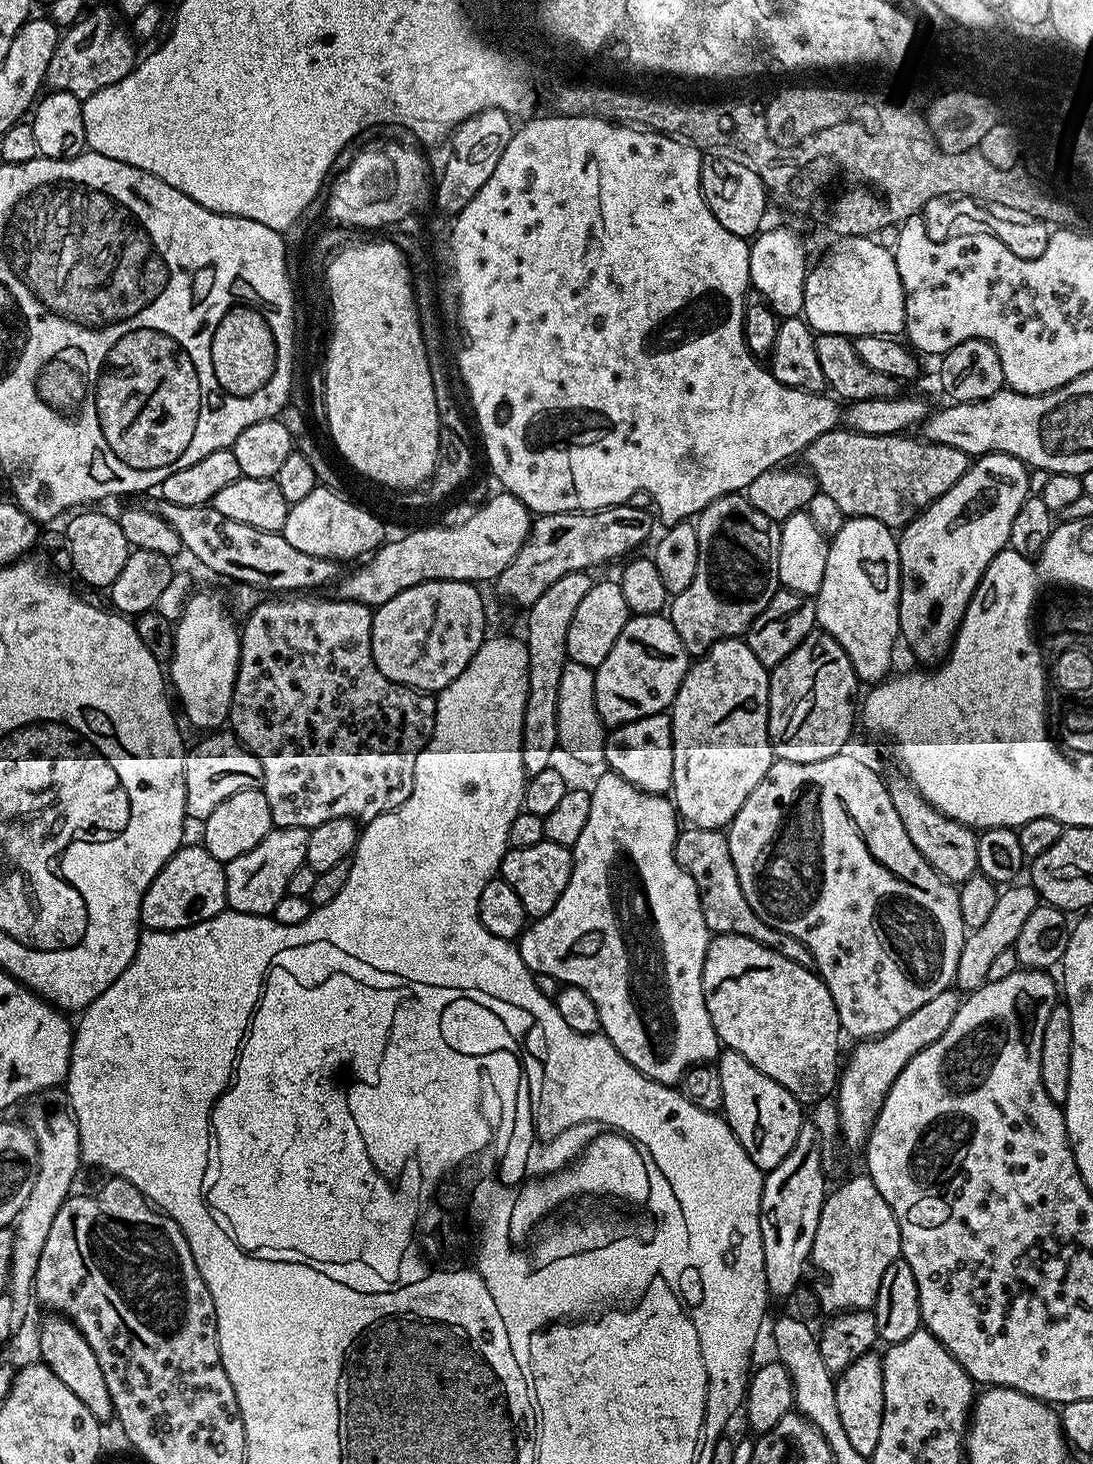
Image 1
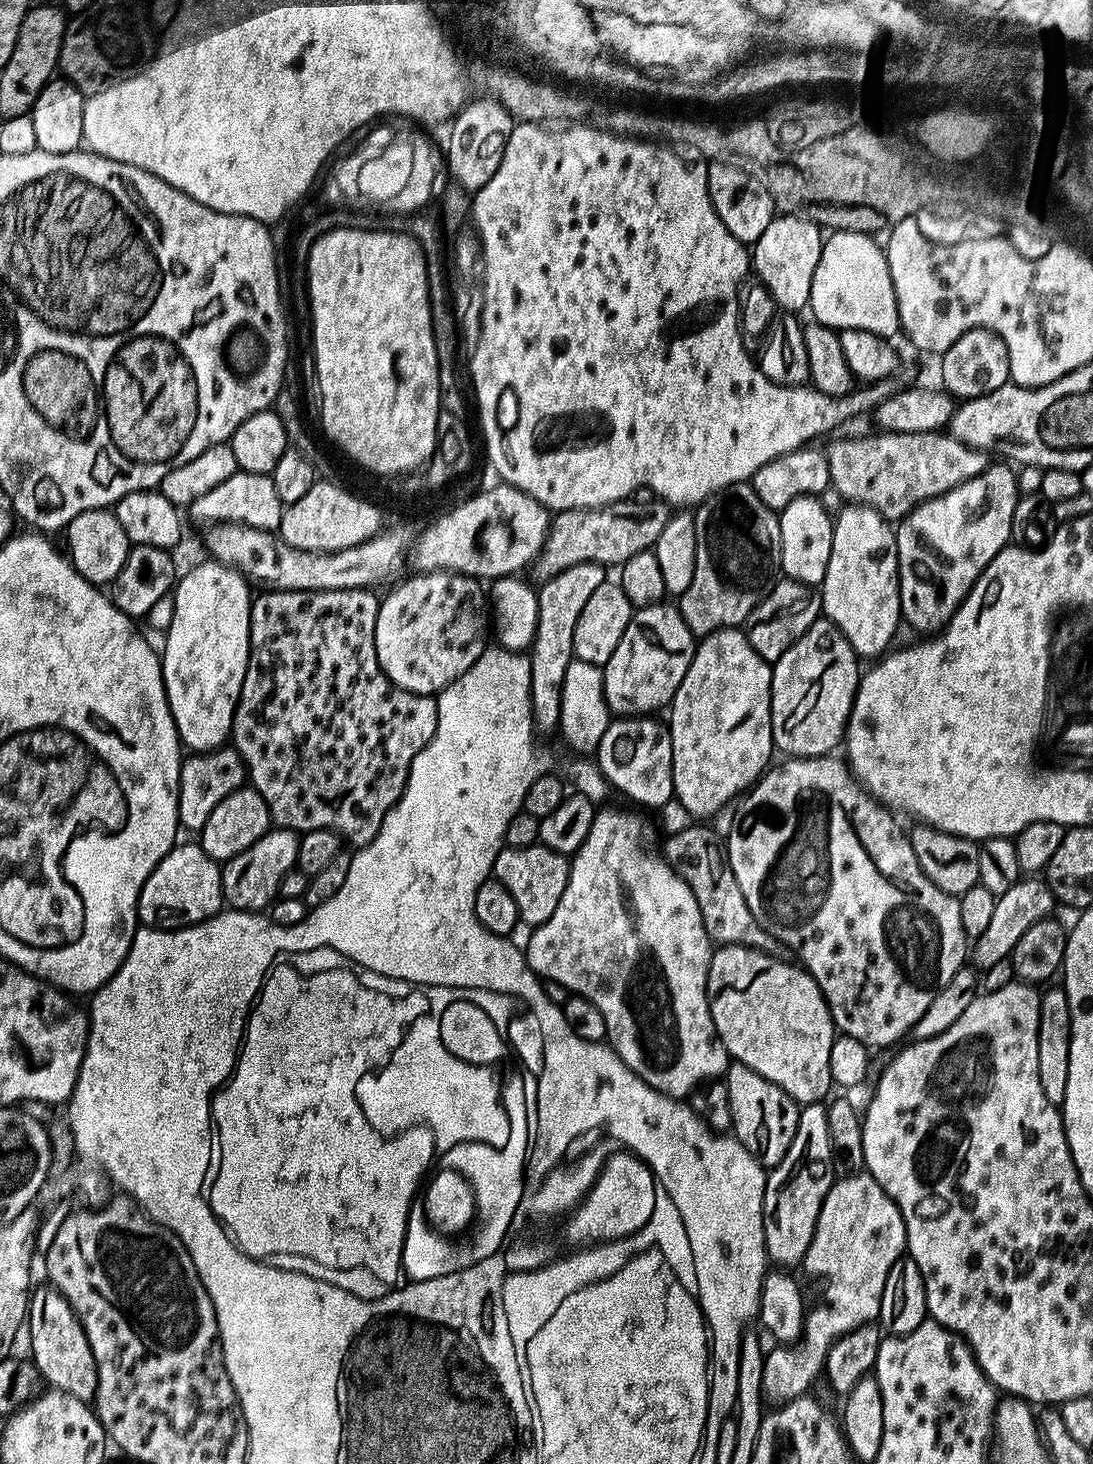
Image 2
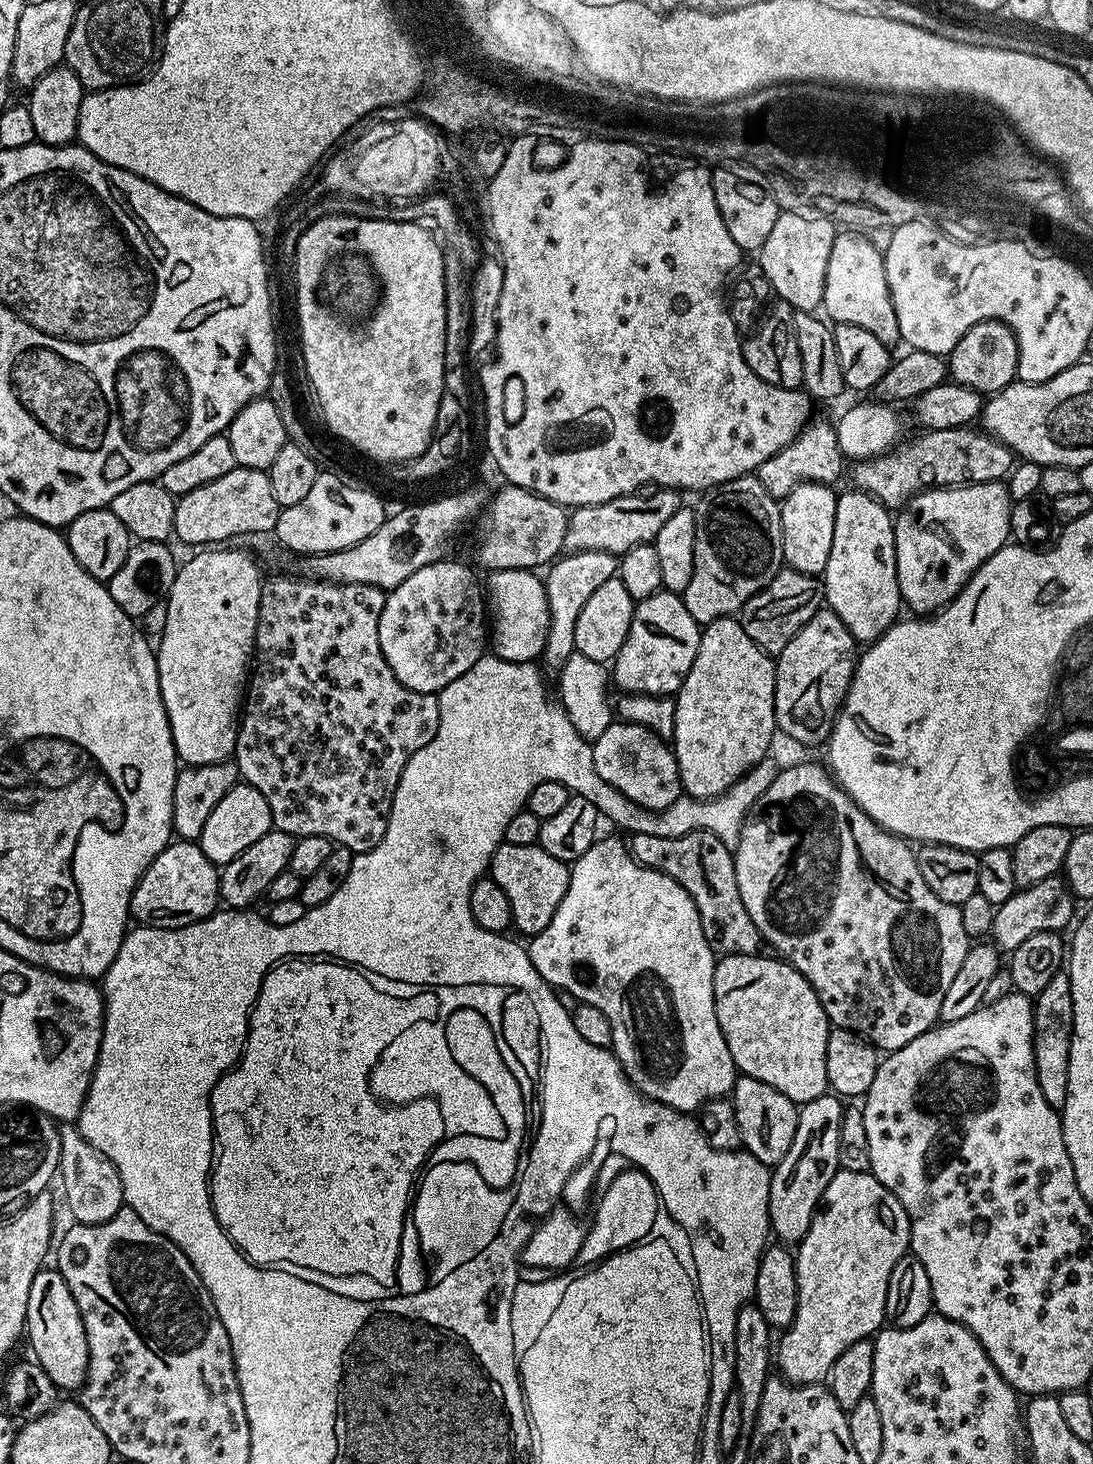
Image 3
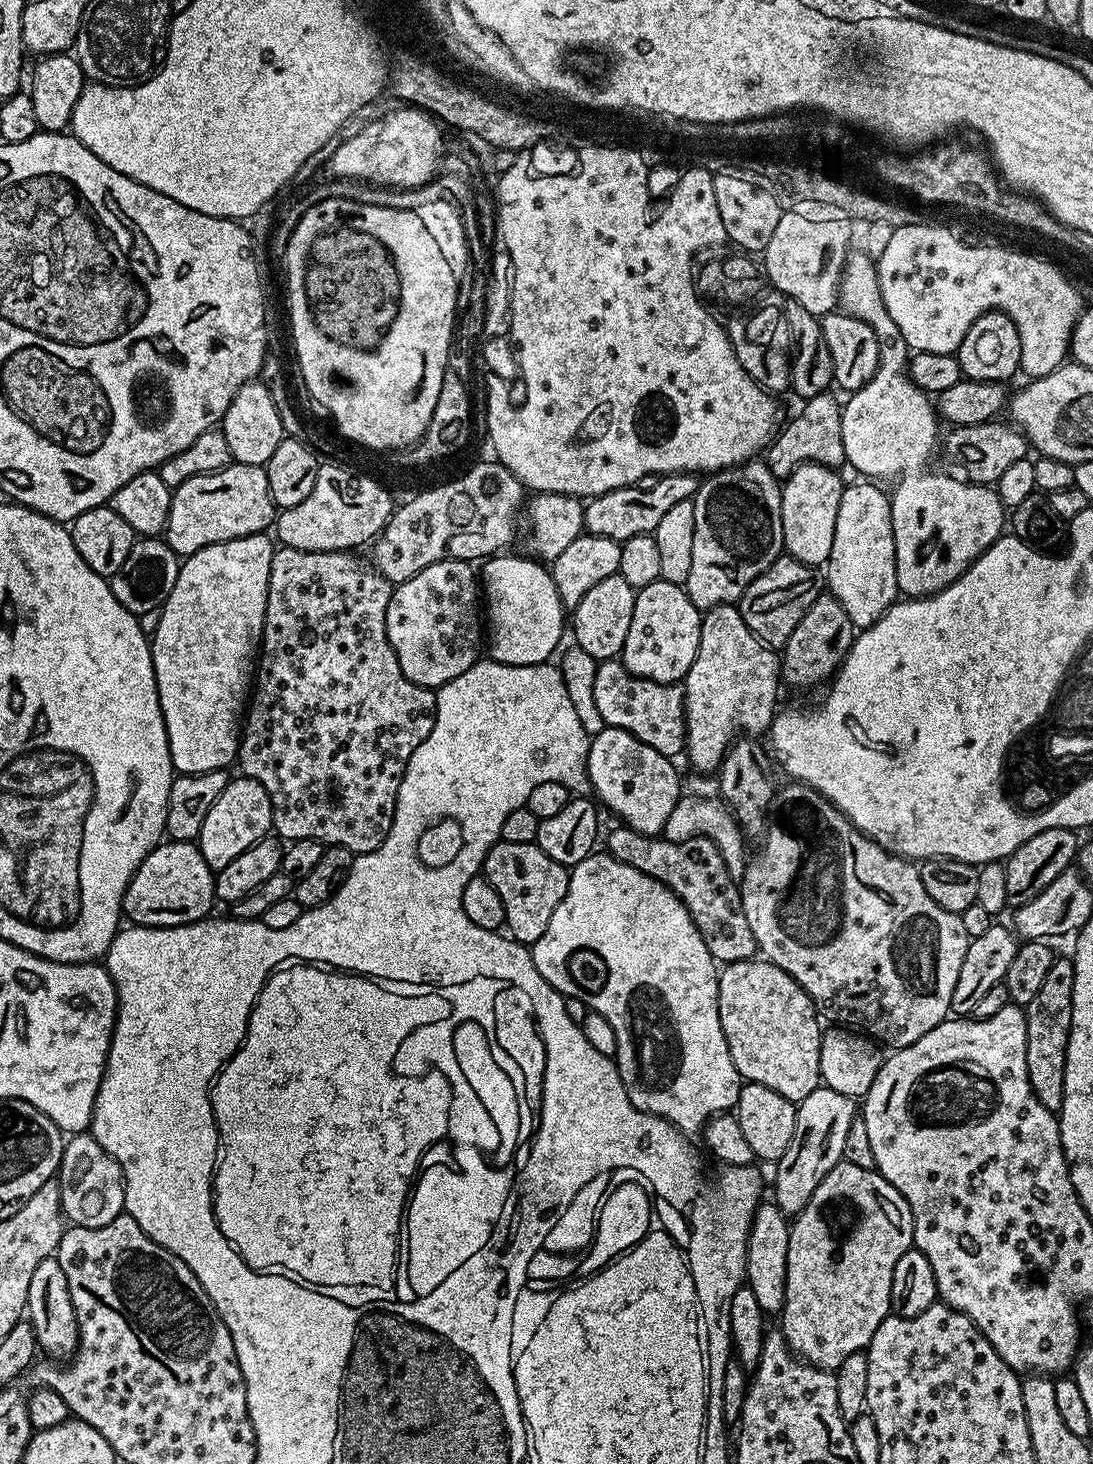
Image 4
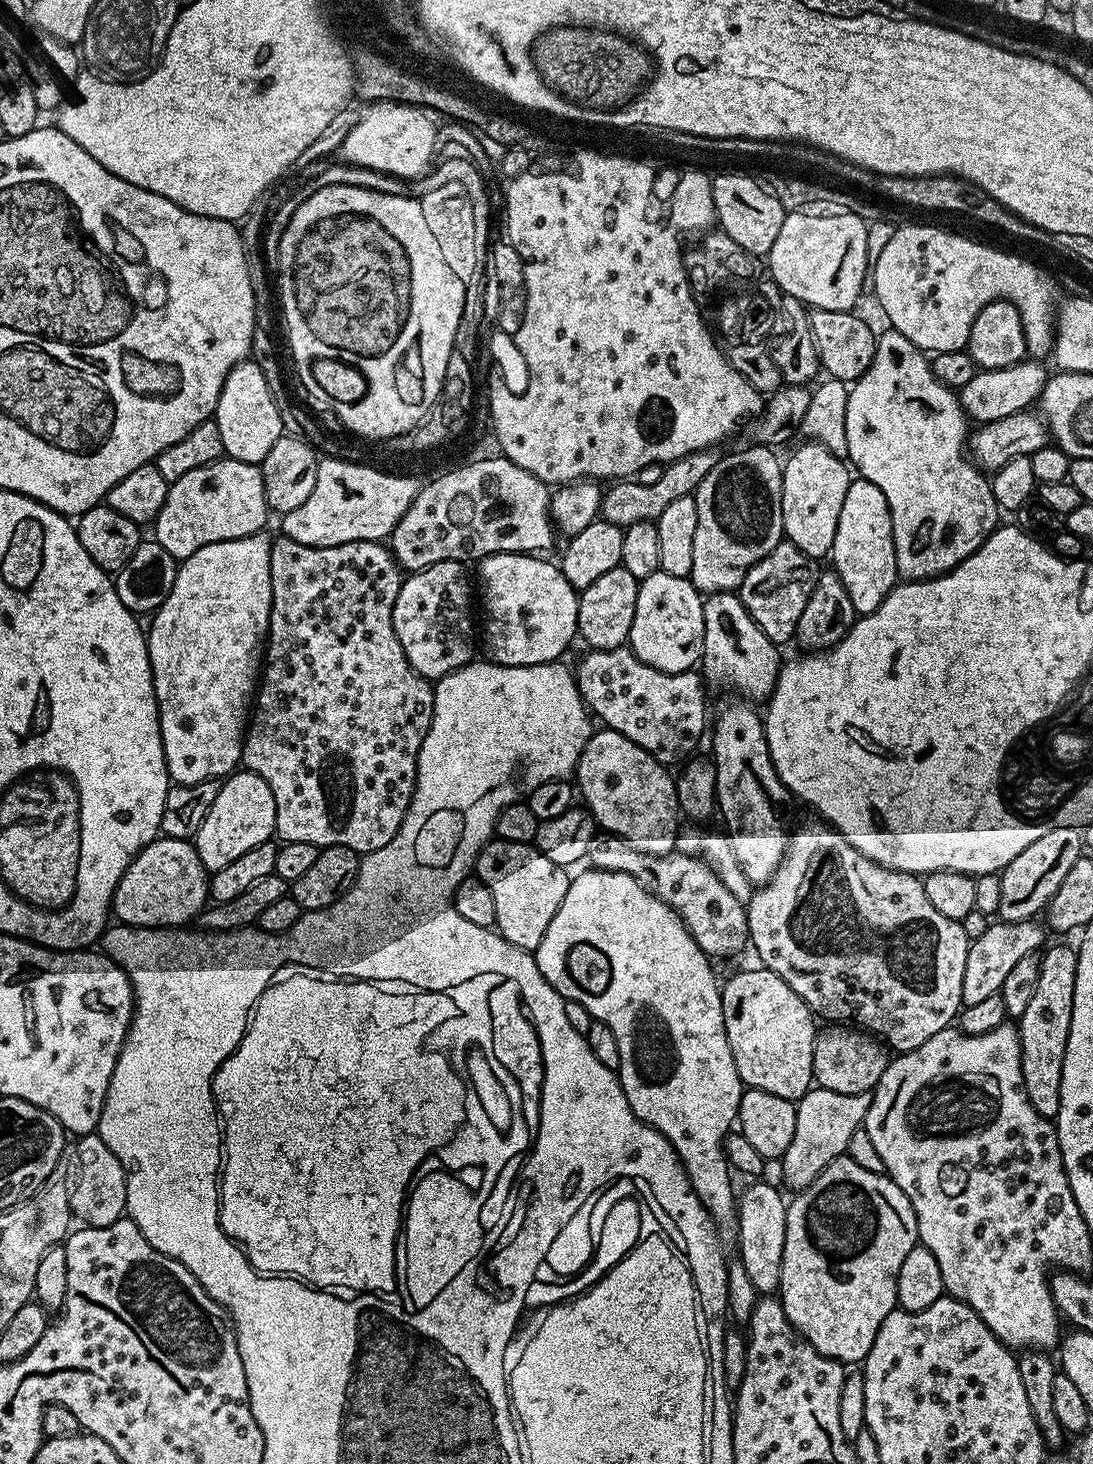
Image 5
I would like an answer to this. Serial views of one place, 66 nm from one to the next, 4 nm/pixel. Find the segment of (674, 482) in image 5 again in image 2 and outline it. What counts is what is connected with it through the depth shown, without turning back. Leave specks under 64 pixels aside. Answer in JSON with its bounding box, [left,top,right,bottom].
[534,498,669,578]

